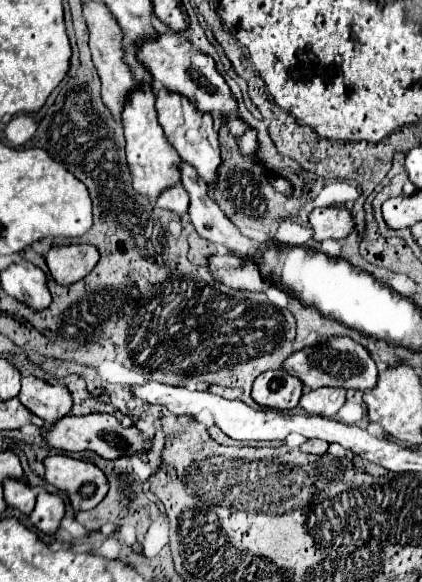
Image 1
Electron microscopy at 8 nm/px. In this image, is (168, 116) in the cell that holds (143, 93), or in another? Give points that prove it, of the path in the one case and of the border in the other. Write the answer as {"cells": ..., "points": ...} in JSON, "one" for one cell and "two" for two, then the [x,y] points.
{"cells":"two","points":[[156,87],[156,110],[159,123],[164,129],[169,143],[175,148],[175,151],[177,151],[182,160]]}

